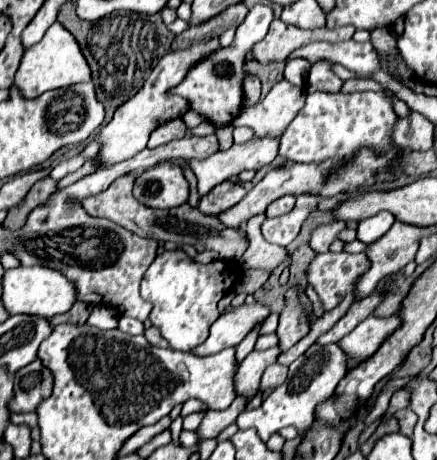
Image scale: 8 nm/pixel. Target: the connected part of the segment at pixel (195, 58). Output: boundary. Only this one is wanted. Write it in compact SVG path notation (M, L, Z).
M214 37L206 43L198 43L198 45L192 45L188 49L182 49L182 51L166 53L158 61L158 65L154 67L154 71L150 73L146 83L142 85L142 89L132 99L128 99L128 103L124 103L120 109L116 109L112 121L102 127L102 131L98 135L98 141L102 143L102 151L98 155L98 161L102 165L114 165L114 163L124 161L126 157L134 157L136 153L140 153L146 147L148 137L156 127L160 127L160 125L164 125L176 117L182 117L190 109L190 103L178 95L170 95L170 89L180 85L184 81L186 73L194 65L198 65L200 61L204 61L206 57L216 53L218 49L220 49L220 39Z

